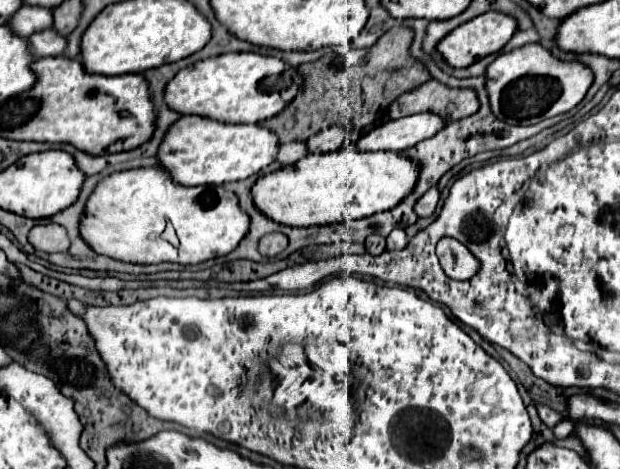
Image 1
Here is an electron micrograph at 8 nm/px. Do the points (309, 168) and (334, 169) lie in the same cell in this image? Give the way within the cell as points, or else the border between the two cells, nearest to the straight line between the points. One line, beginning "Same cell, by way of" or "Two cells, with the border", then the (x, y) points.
Same cell, by way of (321, 171)

